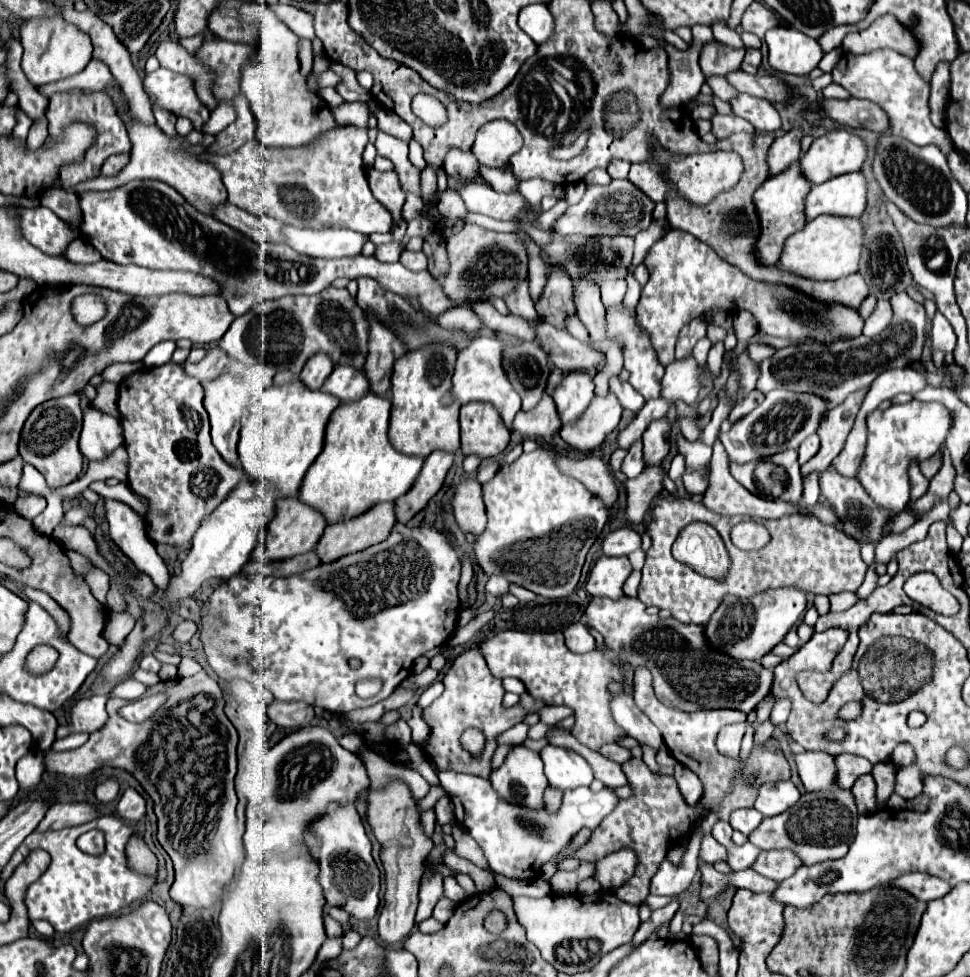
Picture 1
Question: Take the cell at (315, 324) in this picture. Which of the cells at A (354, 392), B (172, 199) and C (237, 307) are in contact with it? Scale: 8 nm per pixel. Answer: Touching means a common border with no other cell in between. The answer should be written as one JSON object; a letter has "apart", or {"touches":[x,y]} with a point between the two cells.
{"A":{"touches":[351,364]},"B":{"touches":[304,294]},"C":{"touches":[247,311]}}

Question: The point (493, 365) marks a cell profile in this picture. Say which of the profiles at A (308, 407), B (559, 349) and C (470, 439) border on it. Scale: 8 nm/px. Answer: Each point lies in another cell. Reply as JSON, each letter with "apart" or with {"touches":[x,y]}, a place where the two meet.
{"A":"apart","B":"apart","C":{"touches":[494,407]}}

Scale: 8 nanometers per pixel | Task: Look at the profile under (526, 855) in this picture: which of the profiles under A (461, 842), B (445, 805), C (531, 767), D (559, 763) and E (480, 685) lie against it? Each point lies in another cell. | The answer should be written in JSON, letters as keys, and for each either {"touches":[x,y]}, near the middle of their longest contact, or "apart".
{"A":{"touches":[474,841]},"B":{"touches":[453,805]},"C":{"touches":[508,802]},"D":{"touches":[576,787]},"E":{"touches":[464,773]}}

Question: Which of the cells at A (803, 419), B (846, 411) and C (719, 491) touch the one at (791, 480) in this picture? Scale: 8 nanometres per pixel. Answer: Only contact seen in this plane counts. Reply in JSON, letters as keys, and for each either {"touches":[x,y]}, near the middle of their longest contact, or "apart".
{"A":{"touches":[762,458]},"B":{"touches":[799,473]},"C":{"touches":[741,483]}}

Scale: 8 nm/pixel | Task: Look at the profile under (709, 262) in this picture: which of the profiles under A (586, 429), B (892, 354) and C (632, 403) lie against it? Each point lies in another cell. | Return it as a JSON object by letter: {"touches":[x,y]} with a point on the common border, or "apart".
{"A":"apart","B":{"touches":[840,340]},"C":"apart"}

